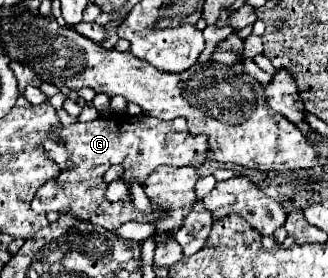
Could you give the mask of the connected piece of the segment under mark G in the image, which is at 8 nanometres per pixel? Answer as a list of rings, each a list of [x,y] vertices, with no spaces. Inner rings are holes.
[[[148,115],[138,117],[98,117],[92,123],[74,123],[70,127],[60,129],[60,143],[44,141],[44,149],[48,149],[48,157],[60,165],[60,177],[56,183],[46,183],[34,199],[36,209],[42,211],[60,211],[62,207],[70,207],[72,215],[82,221],[92,221],[102,225],[104,229],[114,231],[126,221],[152,221],[158,217],[156,205],[152,205],[152,213],[138,211],[132,201],[126,203],[110,203],[102,199],[104,181],[102,175],[110,165],[124,165],[124,181],[136,177],[138,183],[144,181],[148,173],[152,173],[158,165],[202,165],[204,153],[208,151],[208,141],[204,135],[190,135],[184,119],[162,121]],[[66,161],[72,161],[72,167],[66,167]]]

